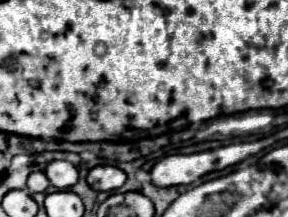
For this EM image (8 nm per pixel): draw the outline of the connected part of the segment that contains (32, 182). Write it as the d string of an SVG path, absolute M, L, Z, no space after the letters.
M33 172L29 176L29 180L27 180L27 188L31 192L45 192L47 186L49 186L49 180L47 180L47 176L43 172Z

